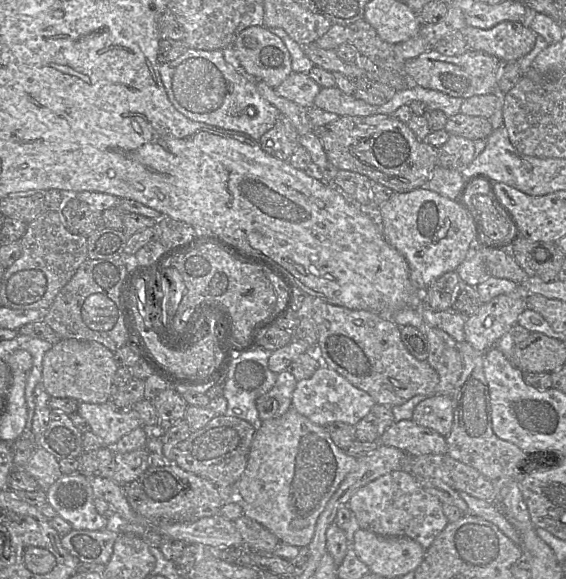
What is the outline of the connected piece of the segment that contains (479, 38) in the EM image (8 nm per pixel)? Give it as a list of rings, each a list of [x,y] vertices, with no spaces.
[[[503,21],[489,29],[466,26],[460,30],[469,49],[498,58],[503,63],[519,61],[532,51],[537,33],[521,22]]]

